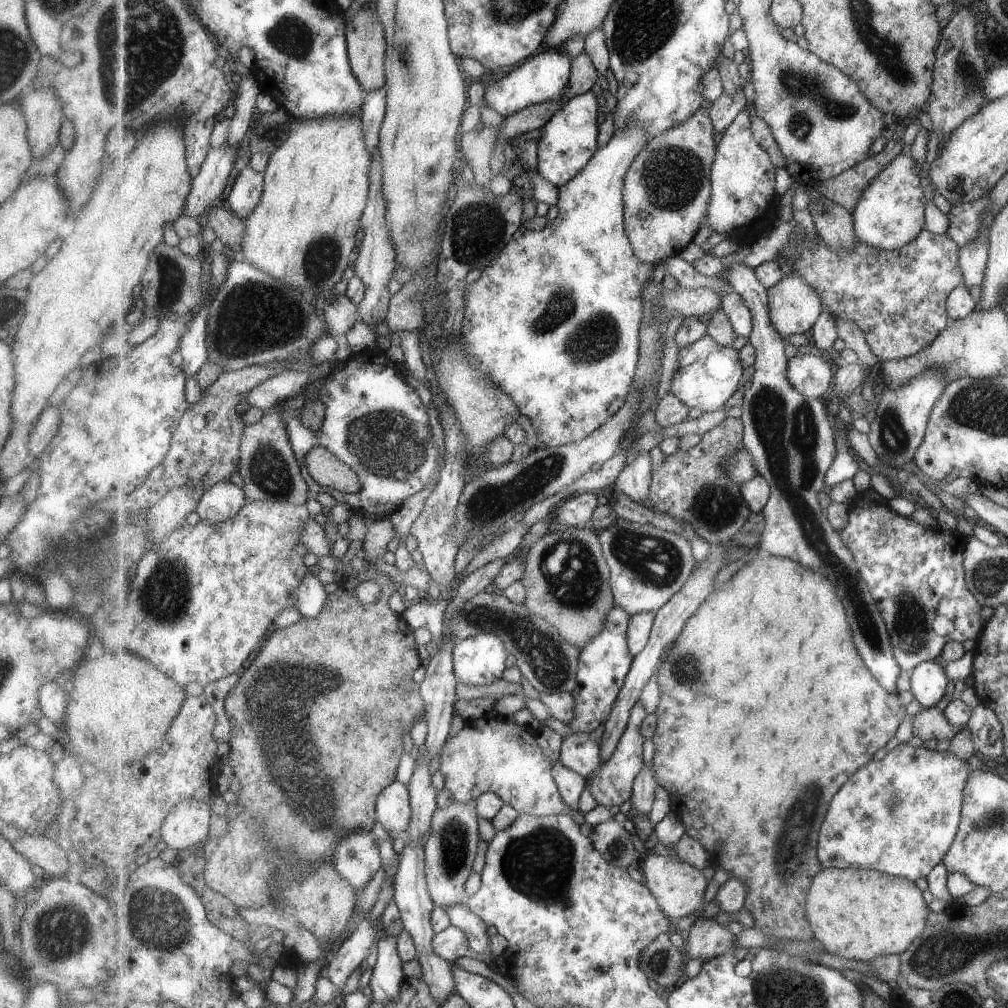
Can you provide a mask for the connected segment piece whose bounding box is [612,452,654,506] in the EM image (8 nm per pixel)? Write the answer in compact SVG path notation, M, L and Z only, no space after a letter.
M641 452L635 460L627 462L626 468L621 470L612 488L622 491L637 504L644 506L646 496L650 494L653 475L651 456L647 452Z

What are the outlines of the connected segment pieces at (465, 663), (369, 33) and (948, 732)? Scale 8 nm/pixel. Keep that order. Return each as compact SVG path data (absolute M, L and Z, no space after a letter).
M483 633L457 641L454 671L458 682L467 686L489 686L507 670L509 651L496 634Z
M363 6L350 15L346 12L346 34L348 40L348 55L353 72L360 80L367 92L383 89L386 86L386 58L388 42L386 41L386 28L377 16L376 9L363 8Z
M937 707L925 709L921 714L912 716L913 735L922 739L949 739L955 738L961 732L960 726L951 724L944 710Z

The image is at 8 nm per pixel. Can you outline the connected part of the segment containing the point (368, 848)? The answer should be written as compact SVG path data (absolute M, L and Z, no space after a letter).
M369 829L352 830L336 844L336 867L359 892L373 880L381 868L381 852L373 832Z

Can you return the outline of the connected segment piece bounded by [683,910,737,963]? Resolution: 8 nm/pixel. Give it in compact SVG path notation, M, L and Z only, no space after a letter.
M702 910L699 912L697 920L695 920L695 924L693 924L689 933L685 934L687 942L683 949L685 950L687 960L701 958L705 963L713 957L724 956L724 954L728 953L731 949L735 950L734 944L737 938L731 930L727 930L726 926L717 924L713 918L710 918L707 921L702 921L701 912Z

